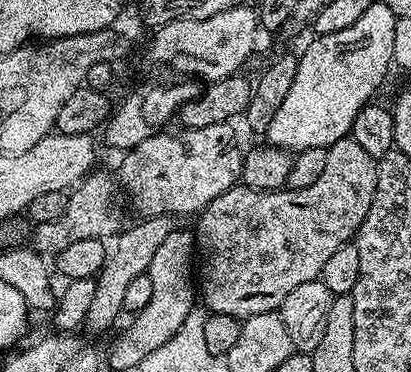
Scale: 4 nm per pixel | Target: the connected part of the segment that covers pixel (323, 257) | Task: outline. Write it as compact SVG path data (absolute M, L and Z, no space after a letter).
M350 138L334 142L327 150L322 175L311 186L306 186L306 190L288 188L263 192L237 186L226 190L226 194L218 194L218 198L199 213L194 227L198 292L201 297L204 295L202 304L209 313L247 318L277 311L290 290L302 286L302 282L319 280L322 266L326 266L330 254L355 237L370 210L370 202L374 202L378 160L366 154L366 150Z

